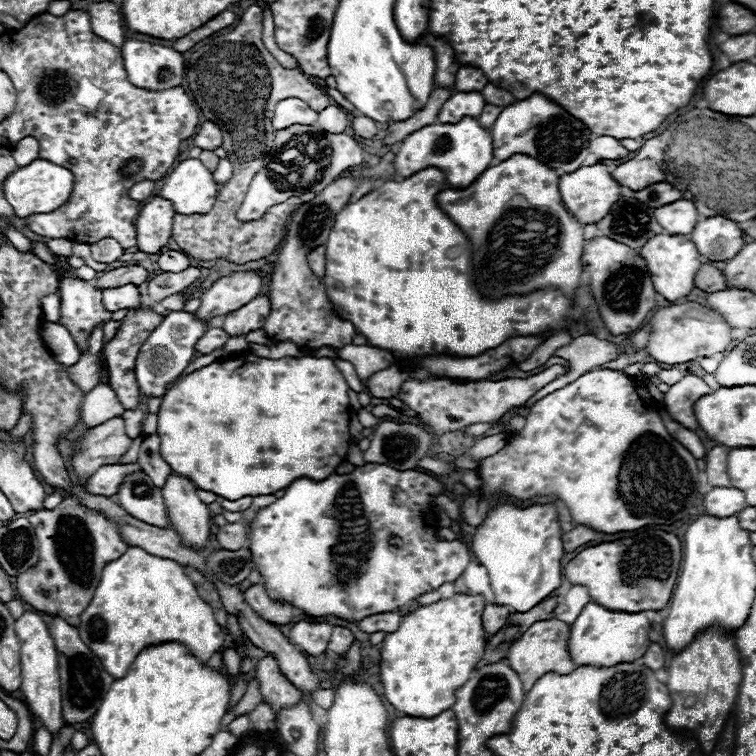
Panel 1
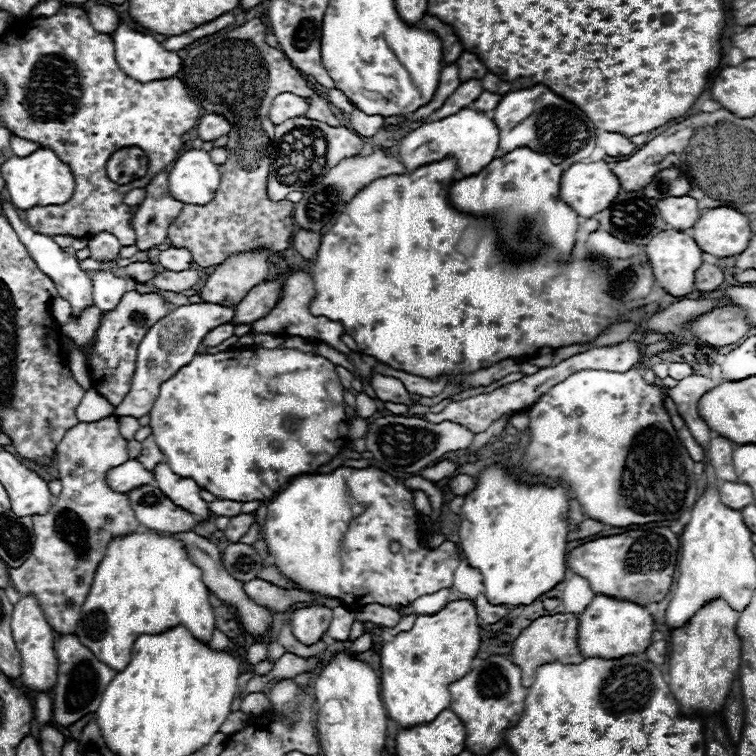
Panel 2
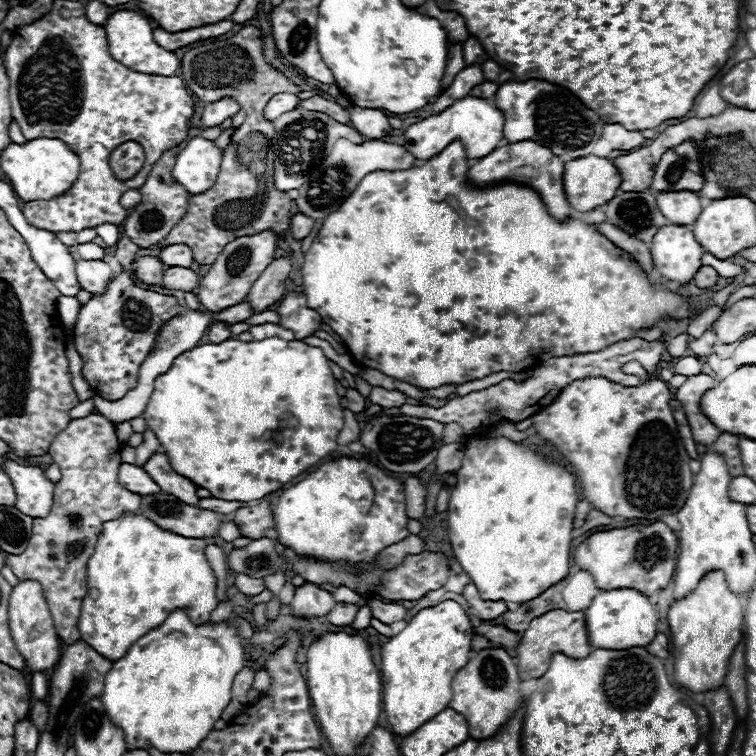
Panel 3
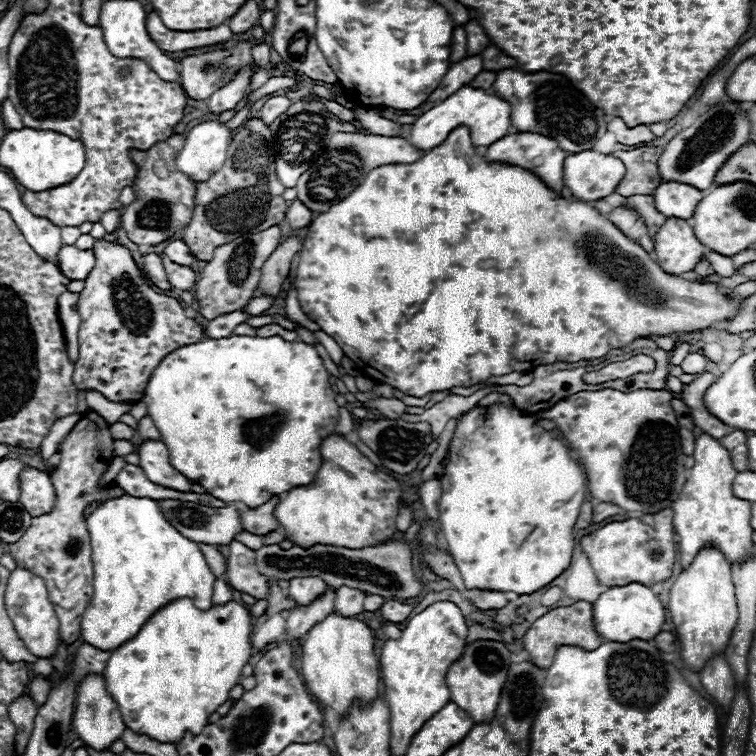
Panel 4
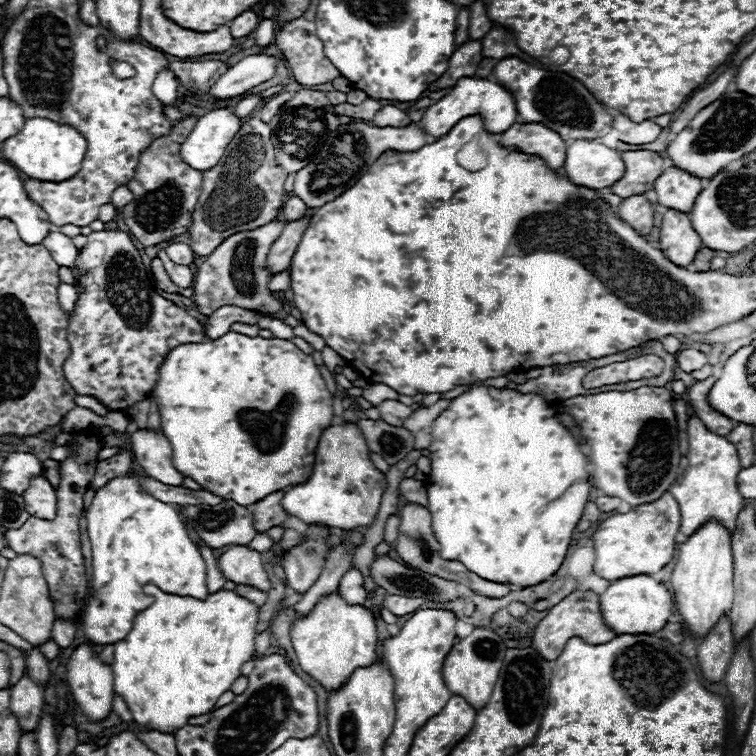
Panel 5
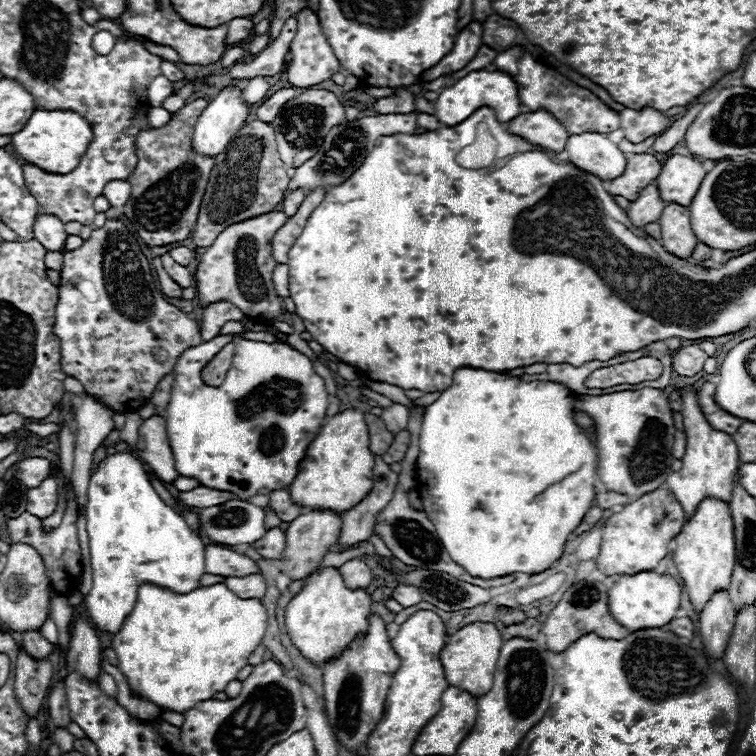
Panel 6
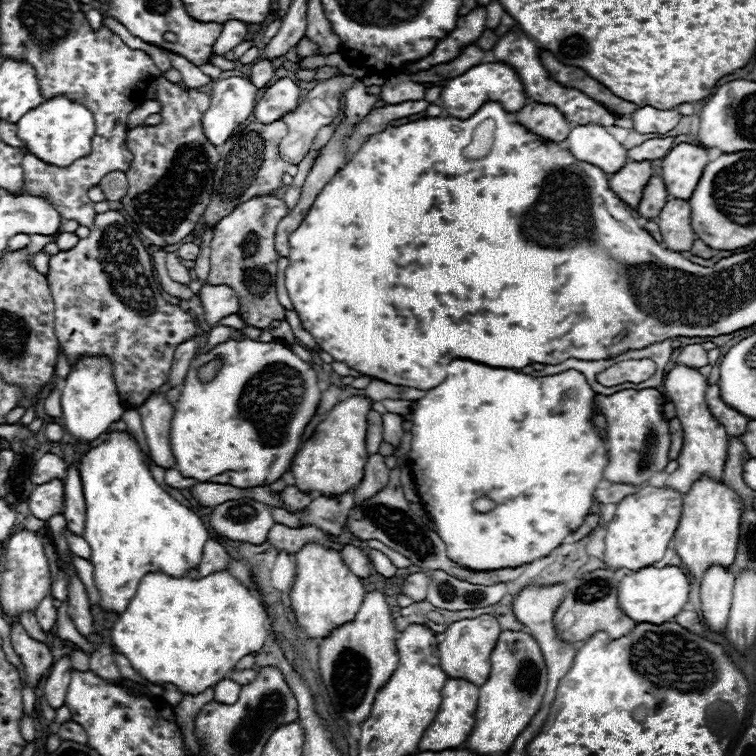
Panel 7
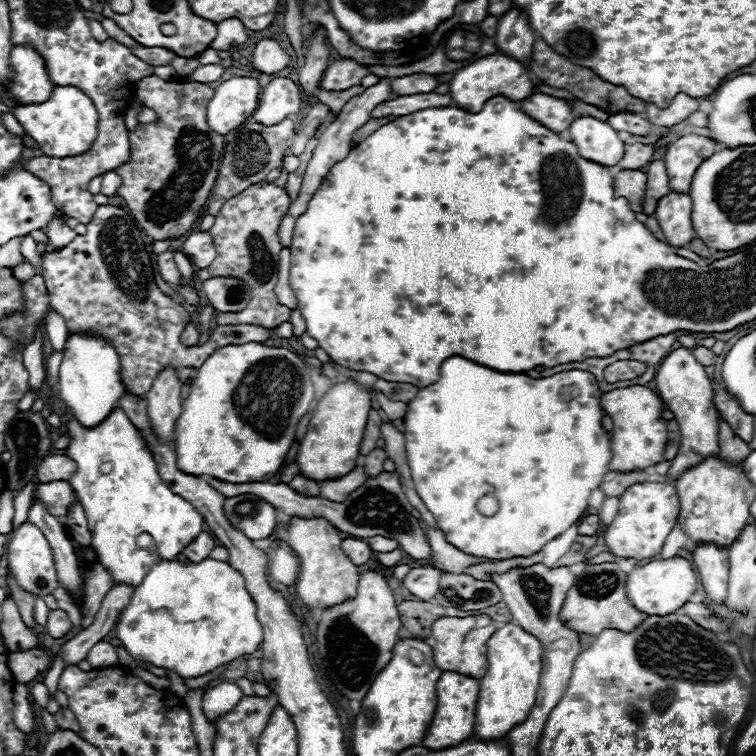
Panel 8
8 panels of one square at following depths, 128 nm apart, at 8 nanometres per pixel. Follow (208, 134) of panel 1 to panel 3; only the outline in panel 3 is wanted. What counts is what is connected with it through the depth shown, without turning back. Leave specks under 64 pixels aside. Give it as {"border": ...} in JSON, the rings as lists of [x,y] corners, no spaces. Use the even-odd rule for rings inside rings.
{"border":[[[222,98],[216,102],[208,102],[202,114],[202,124],[206,128],[222,124],[228,116],[234,116],[238,110],[240,110],[240,104],[234,98]]]}

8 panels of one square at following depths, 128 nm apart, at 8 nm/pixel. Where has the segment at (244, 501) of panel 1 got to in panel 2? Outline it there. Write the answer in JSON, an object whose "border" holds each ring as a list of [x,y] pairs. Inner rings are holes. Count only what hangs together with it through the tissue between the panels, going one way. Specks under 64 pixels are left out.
{"border":[[[214,500],[208,504],[208,510],[216,516],[238,516],[242,504],[232,502],[232,500]]]}

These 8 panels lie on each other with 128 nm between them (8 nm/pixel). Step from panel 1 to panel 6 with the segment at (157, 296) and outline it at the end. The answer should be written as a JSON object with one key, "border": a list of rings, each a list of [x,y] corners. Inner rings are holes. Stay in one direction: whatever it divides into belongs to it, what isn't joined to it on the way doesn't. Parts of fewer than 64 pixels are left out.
{"border":[[[168,254],[162,256],[162,262],[164,262],[164,270],[170,274],[170,278],[174,282],[178,282],[182,288],[190,288],[194,284],[194,276],[190,274],[190,270],[178,262],[174,262]]]}

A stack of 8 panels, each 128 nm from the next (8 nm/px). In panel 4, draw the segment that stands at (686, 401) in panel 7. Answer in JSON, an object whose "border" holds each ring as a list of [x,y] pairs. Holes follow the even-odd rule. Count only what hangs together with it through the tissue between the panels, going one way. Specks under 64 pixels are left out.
{"border":[[[698,434],[694,442],[694,466],[688,470],[686,484],[678,498],[674,500],[674,528],[678,538],[678,550],[680,550],[680,564],[686,568],[696,552],[704,544],[716,544],[728,562],[740,560],[744,554],[748,554],[754,546],[752,542],[752,528],[750,528],[750,502],[740,500],[732,492],[734,476],[738,474],[730,452],[712,436]]]}

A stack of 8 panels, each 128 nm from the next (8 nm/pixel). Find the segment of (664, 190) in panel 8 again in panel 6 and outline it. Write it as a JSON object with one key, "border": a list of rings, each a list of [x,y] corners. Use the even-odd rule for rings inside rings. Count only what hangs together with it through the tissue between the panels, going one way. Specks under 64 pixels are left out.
{"border":[[[648,184],[642,194],[630,202],[630,208],[626,210],[626,214],[630,216],[632,224],[634,226],[646,226],[650,222],[656,222],[664,210],[666,202],[660,198],[660,192],[658,192],[658,186],[654,184]]]}

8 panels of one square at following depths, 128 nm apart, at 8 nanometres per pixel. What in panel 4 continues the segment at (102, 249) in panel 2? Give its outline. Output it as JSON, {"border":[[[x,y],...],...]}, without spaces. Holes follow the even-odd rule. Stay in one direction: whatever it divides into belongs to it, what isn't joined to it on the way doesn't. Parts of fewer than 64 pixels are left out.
{"border":[[[110,210],[110,212],[106,212],[106,214],[100,218],[100,222],[104,224],[106,232],[114,232],[114,230],[118,228],[118,222],[120,222],[120,210]]]}

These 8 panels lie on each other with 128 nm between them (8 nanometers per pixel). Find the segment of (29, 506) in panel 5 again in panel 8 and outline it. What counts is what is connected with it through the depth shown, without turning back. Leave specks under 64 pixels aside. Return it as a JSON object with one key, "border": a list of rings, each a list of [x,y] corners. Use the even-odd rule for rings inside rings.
{"border":[[[66,480],[50,482],[50,484],[38,484],[36,496],[50,508],[52,516],[66,516],[70,506],[76,502],[76,494]]]}

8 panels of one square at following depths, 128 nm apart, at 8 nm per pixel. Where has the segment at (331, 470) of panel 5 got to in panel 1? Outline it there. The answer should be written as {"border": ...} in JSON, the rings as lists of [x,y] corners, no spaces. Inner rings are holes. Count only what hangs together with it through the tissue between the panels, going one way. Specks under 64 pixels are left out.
{"border":[[[364,464],[364,466],[358,466],[350,474],[334,474],[334,476],[328,476],[324,480],[310,480],[310,478],[294,480],[284,490],[284,496],[278,498],[274,504],[262,508],[256,514],[254,522],[250,524],[250,552],[254,552],[254,564],[258,566],[260,574],[266,578],[264,580],[266,590],[270,592],[270,596],[286,600],[288,604],[300,608],[308,616],[332,614],[332,616],[338,616],[338,618],[344,618],[344,620],[350,620],[350,622],[358,622],[358,620],[362,620],[362,616],[370,616],[374,612],[394,612],[394,610],[406,606],[410,600],[440,588],[442,584],[454,582],[466,570],[472,556],[470,556],[470,550],[460,540],[452,540],[452,542],[436,540],[436,536],[434,536],[436,534],[436,520],[430,520],[430,518],[434,518],[434,510],[430,508],[430,498],[436,496],[436,494],[442,494],[442,484],[434,476],[428,476],[428,474],[422,474],[422,472],[416,472],[416,470],[394,472],[394,468],[386,468],[384,464]],[[306,526],[312,532],[306,532],[304,530]],[[390,536],[400,536],[402,546],[400,548],[390,546],[390,542],[388,542]]]}

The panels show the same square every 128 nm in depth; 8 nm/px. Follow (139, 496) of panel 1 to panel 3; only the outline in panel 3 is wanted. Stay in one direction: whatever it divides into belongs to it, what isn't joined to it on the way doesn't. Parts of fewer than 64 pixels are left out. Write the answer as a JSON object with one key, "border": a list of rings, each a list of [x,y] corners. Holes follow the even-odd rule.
{"border":[[[172,494],[142,496],[140,510],[150,516],[160,528],[186,538],[212,538],[218,536],[218,528],[224,516],[212,510],[202,510],[178,500]]]}

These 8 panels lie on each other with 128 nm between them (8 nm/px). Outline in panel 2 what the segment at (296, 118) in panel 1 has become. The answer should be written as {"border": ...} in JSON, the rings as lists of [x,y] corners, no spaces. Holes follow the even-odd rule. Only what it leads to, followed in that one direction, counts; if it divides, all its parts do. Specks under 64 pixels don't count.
{"border":[[[284,92],[284,94],[278,94],[278,96],[272,100],[268,118],[270,118],[272,124],[280,124],[280,122],[284,122],[284,120],[288,120],[288,118],[304,116],[306,110],[308,110],[308,104],[304,102],[302,96]]]}

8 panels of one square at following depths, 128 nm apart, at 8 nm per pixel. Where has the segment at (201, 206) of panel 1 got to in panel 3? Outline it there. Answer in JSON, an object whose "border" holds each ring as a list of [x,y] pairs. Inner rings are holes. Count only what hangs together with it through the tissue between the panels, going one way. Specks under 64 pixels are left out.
{"border":[[[194,136],[176,156],[172,176],[190,194],[206,192],[216,182],[220,162],[222,162],[222,150],[216,146],[216,142],[206,140],[202,136]]]}

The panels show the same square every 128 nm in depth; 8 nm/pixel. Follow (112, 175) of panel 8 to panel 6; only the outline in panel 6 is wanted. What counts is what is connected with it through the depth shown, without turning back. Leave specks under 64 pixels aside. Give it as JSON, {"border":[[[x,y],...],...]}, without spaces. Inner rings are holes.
{"border":[[[112,180],[104,186],[102,194],[108,198],[110,206],[124,206],[130,198],[130,184],[126,180]]]}

